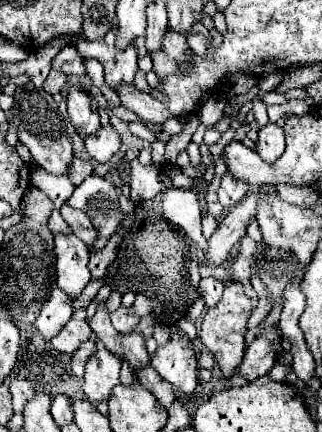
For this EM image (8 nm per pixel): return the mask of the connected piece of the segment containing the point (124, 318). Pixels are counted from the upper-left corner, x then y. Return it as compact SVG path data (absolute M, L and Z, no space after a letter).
M119 307L115 313L111 313L111 323L121 333L133 333L139 323L139 317L135 315L133 307Z

